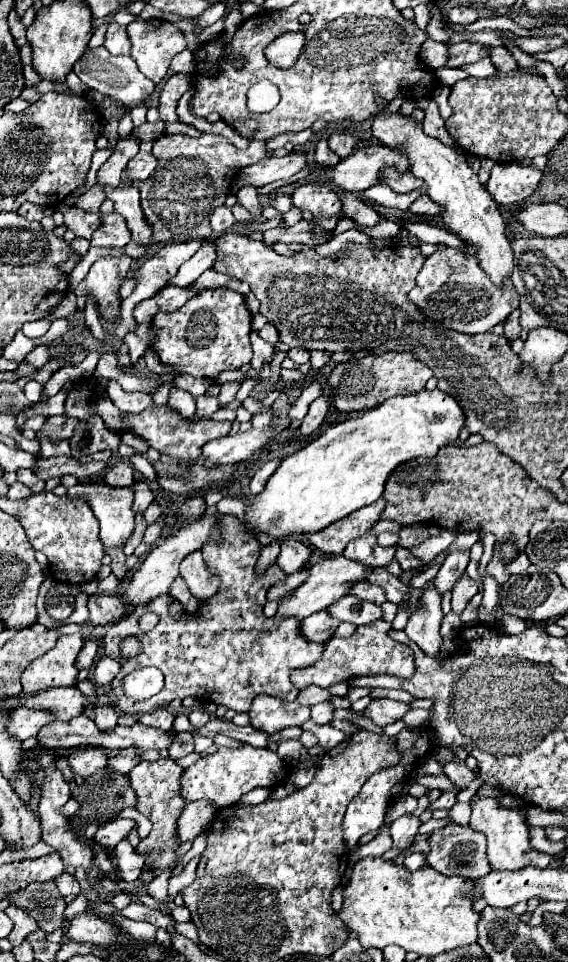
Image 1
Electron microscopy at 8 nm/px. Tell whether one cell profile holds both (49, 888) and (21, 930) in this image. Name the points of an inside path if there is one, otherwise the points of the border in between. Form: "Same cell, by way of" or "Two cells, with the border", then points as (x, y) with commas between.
Two cells, with the border (11, 904), (15, 905), (16, 907), (19, 907), (20, 909), (23, 909), (30, 917), (33, 917), (33, 920), (36, 920), (39, 929)

